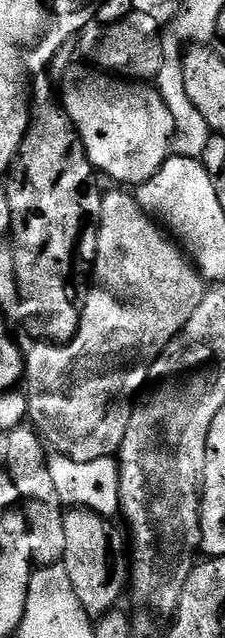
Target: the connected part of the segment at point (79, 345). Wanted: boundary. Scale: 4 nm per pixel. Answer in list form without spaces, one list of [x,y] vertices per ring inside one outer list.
[[[122,188],[110,189],[114,190],[107,189],[102,195],[100,225],[98,225],[98,237],[96,239],[98,259],[95,262],[93,259],[92,262],[92,285],[82,303],[82,315],[74,339],[71,342],[61,344],[38,340],[33,343],[34,347],[30,351],[27,349],[24,354],[24,393],[27,398],[29,421],[53,451],[65,455],[66,458],[76,460],[77,463],[91,463],[92,460],[117,455],[124,440],[124,432],[128,428],[132,399],[147,385],[150,365],[162,355],[162,349],[182,330],[184,324],[188,322],[192,313],[196,310],[194,302],[204,300],[208,289],[207,283],[199,274],[197,266],[186,257],[182,247],[174,241],[173,237],[146,213],[144,207],[138,203],[137,197]]]

